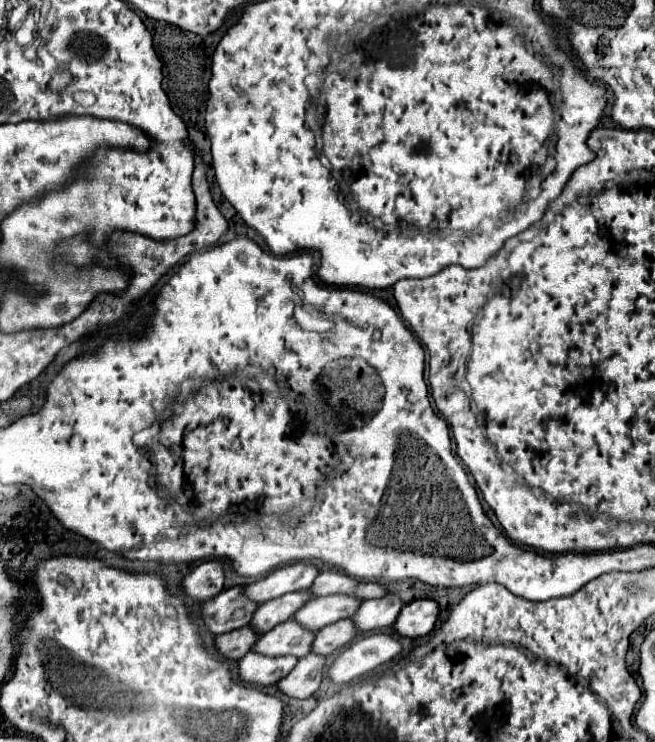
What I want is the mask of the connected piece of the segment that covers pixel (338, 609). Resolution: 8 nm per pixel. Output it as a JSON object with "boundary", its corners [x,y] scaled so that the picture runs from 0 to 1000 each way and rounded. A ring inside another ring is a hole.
{"boundary":[[[493,803],[472,809],[460,822],[450,825],[447,833],[472,849],[490,849],[493,844],[521,833],[536,833],[551,811],[554,809],[545,803]]]}

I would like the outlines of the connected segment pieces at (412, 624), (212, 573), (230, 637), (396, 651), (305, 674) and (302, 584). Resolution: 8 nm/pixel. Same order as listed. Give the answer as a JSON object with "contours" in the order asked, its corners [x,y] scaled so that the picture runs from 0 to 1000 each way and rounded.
{"contours":[[[[634,809],[612,822],[603,838],[603,849],[606,854],[624,860],[649,857],[664,846],[670,825],[673,817],[664,809]]],[[[316,755],[279,779],[279,795],[285,803],[310,811],[331,803],[340,795],[340,784],[344,784],[340,755]]],[[[383,841],[337,854],[328,860],[328,868],[334,873],[334,879],[350,887],[350,889],[368,889],[377,879],[383,879],[383,873],[389,871],[389,863],[398,857],[398,852],[389,852],[389,846],[383,846]]],[[[566,854],[542,863],[527,873],[499,903],[502,914],[515,922],[530,922],[539,914],[573,903],[576,898],[612,881],[612,865],[597,854]]],[[[475,879],[472,884],[460,887],[447,906],[435,911],[426,919],[429,933],[447,941],[472,941],[478,938],[493,916],[493,900],[496,900],[496,884],[487,884]]],[[[469,757],[441,760],[441,763],[417,768],[411,776],[380,787],[374,801],[386,811],[402,814],[402,811],[426,806],[426,803],[432,803],[438,798],[472,792],[484,774],[487,774],[487,768],[484,768],[481,760],[469,760]]]]}

